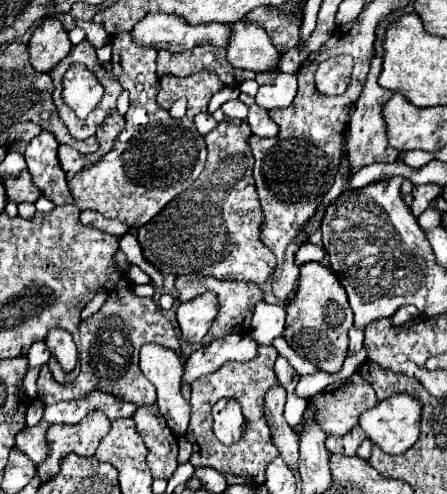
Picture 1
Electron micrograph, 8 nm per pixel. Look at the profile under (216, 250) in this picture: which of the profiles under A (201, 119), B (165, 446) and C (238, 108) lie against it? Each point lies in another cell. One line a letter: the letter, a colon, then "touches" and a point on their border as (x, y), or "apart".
A: touches (212, 129)
B: apart
C: touches (235, 121)

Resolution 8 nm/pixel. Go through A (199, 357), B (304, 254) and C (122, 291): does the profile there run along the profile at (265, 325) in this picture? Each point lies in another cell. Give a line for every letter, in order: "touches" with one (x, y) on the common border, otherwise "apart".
A: touches (253, 339)
B: apart
C: apart

